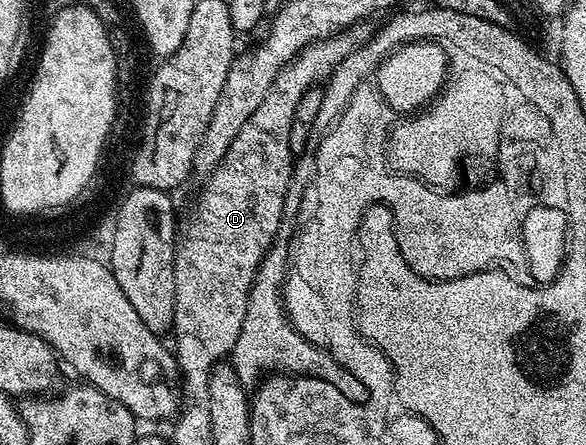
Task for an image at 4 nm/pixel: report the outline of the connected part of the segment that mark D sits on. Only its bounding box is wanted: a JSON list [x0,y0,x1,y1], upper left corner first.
[174,22,374,408]

